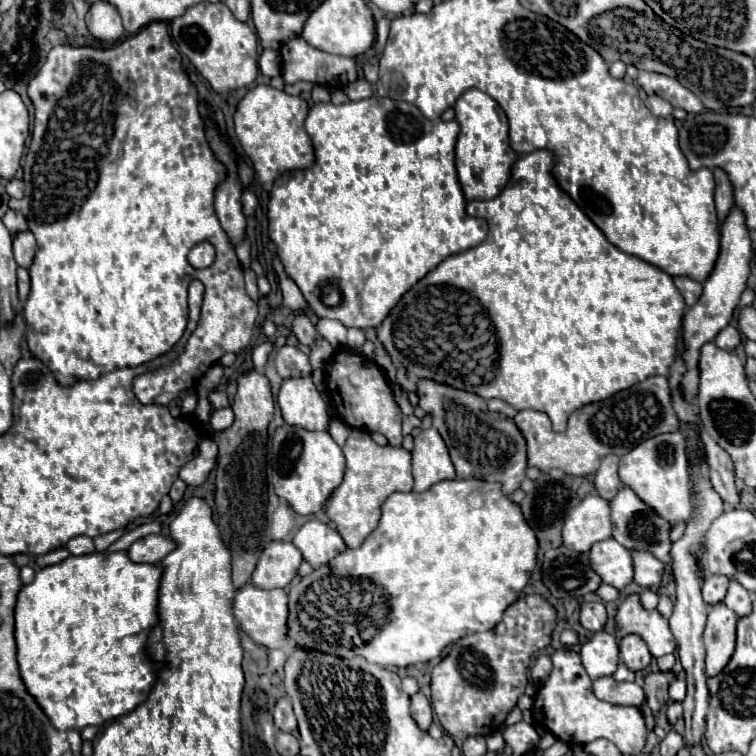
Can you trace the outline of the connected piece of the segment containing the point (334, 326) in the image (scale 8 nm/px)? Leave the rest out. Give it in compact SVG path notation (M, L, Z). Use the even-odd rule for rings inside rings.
M320 319L320 323L316 325L318 333L334 347L334 349L344 349L346 347L346 329L340 321L332 321L332 319Z

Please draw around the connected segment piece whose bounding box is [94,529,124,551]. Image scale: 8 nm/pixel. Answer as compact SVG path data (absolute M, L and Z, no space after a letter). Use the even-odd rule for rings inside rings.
M110 531L110 533L104 533L104 535L98 535L94 537L94 545L96 545L96 551L106 551L116 539L120 539L124 535L124 531Z

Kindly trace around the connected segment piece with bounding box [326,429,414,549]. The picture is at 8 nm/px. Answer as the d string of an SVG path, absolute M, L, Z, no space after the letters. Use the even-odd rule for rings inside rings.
M354 429L350 433L344 445L344 455L348 461L344 481L326 503L326 513L336 523L338 533L344 537L346 545L354 549L360 547L362 541L376 529L386 497L396 491L412 491L414 479L410 467L410 451L404 447L382 447L374 443L366 431Z

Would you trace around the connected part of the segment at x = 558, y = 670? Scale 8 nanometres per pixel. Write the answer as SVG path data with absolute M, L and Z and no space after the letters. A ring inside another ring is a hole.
M560 649L552 655L552 663L554 669L550 673L550 677L546 679L546 683L538 689L536 697L534 697L534 705L532 705L532 717L536 723L540 723L542 727L546 727L556 739L568 743L568 745L586 745L594 739L608 739L612 741L624 755L636 755L642 753L644 743L646 743L646 725L644 725L644 715L638 707L624 707L624 705L612 705L606 701L600 701L594 693L592 693L592 679L588 677L588 673L582 667L580 655L572 649Z

